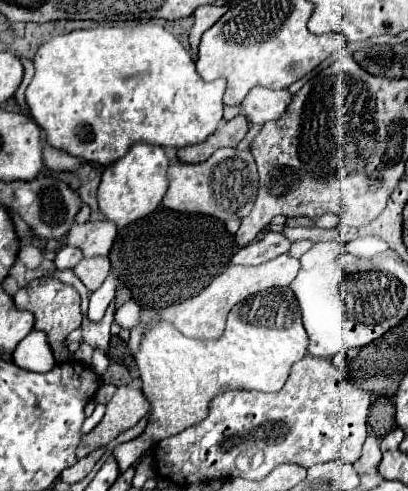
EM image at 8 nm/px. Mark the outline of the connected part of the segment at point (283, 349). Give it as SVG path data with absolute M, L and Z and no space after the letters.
M270 288L266 290L266 326L258 326L258 294L254 294L250 296L250 322L242 318L240 302L230 310L224 334L206 342L184 336L170 322L156 322L142 336L138 352L134 354L134 362L140 370L142 392L150 400L152 410L148 424L138 438L114 448L112 454L120 472L130 468L160 440L204 420L210 398L226 390L278 392L290 374L290 366L306 356L308 346L302 318L294 318L294 310L300 308L290 288Z

